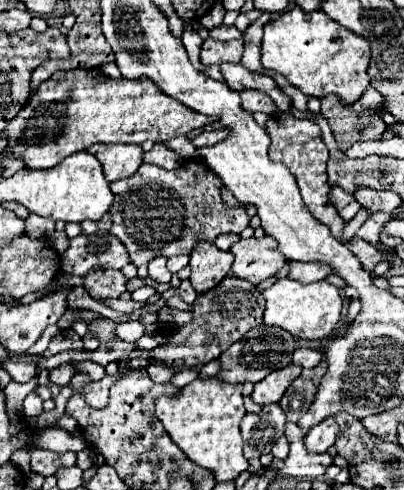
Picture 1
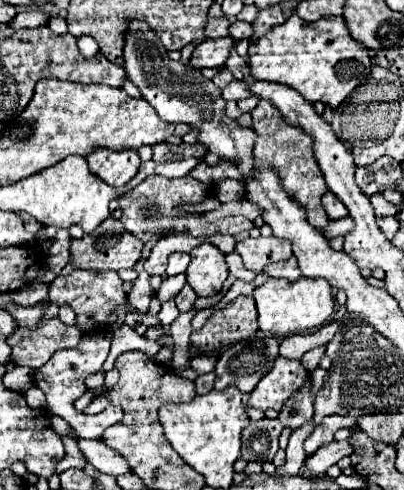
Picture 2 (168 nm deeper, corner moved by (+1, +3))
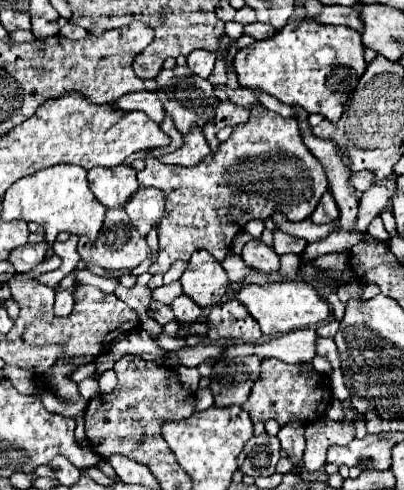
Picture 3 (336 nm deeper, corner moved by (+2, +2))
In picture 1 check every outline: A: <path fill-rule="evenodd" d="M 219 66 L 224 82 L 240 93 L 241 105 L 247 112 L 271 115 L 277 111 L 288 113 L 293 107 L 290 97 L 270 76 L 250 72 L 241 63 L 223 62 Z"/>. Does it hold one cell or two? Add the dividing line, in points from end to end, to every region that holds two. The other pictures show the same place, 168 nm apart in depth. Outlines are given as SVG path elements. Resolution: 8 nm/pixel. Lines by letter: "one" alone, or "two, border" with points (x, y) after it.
A: two, border (239, 92), (246, 88), (261, 89), (278, 110)

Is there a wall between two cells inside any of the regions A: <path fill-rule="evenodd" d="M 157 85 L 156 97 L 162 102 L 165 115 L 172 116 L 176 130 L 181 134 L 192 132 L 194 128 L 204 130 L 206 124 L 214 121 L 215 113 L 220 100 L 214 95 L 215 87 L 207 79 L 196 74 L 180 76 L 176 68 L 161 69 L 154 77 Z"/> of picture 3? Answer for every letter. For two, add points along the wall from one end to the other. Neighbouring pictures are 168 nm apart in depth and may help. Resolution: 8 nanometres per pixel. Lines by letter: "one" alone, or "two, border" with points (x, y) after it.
A: one

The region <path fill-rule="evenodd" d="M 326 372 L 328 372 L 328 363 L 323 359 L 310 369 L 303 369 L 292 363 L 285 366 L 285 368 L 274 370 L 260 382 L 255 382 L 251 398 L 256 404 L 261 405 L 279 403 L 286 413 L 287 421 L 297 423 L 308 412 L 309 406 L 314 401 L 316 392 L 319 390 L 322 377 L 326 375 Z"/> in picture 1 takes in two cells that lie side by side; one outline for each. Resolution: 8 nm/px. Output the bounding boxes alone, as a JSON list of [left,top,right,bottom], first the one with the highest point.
[[279,359,328,423],[251,363,303,404]]

